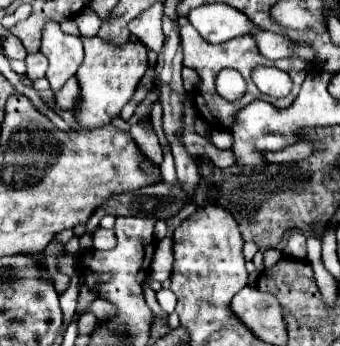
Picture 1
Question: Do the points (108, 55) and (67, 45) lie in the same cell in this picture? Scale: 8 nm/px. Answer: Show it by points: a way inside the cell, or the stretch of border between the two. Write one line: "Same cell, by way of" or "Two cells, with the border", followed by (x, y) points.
Two cells, with the border (75, 77), (76, 72), (80, 67), (80, 64), (83, 62), (85, 54), (81, 37)

